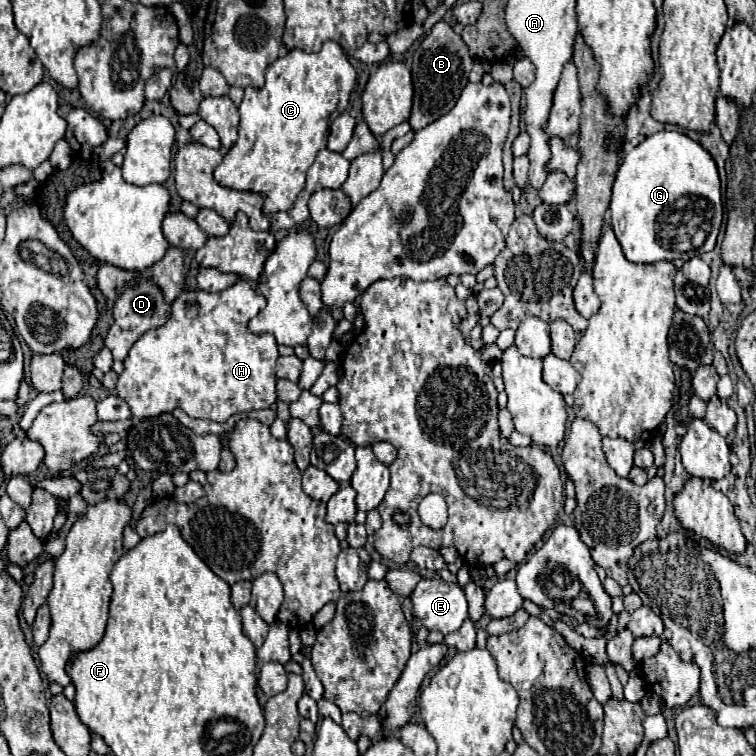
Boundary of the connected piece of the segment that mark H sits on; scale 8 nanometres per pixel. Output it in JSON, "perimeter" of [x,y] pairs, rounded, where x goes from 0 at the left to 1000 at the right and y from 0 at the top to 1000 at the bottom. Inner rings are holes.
{"perimeter":[[[315,370],[286,389],[270,384],[243,384],[228,399],[228,418],[222,426],[183,447],[164,476],[164,492],[156,497],[153,519],[169,532],[175,550],[196,553],[241,540],[254,553],[299,558],[312,545],[357,540],[365,532],[362,481],[368,476],[368,455],[360,442],[333,442],[328,437],[331,421],[336,421],[349,402],[352,394],[341,389],[328,370]]]}

